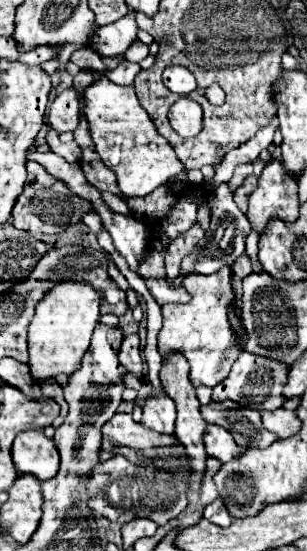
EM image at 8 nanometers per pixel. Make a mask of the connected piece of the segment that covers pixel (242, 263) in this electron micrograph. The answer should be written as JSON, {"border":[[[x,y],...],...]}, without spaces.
{"border":[[[241,255],[233,265],[231,265],[231,271],[233,273],[233,289],[237,300],[242,297],[242,281],[251,273],[251,261],[247,255]]]}

